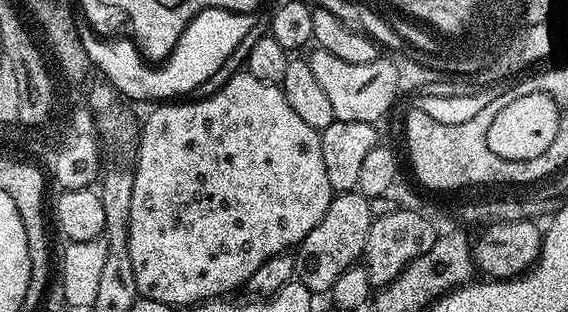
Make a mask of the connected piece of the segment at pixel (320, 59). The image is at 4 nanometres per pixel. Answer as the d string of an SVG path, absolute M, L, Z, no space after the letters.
M314 49L307 61L311 68L311 76L323 88L327 101L335 112L339 122L371 122L380 123L380 118L393 106L399 97L396 84L396 68L385 56L379 56L367 64L350 64L348 60L339 60L339 56L331 56L331 52Z

